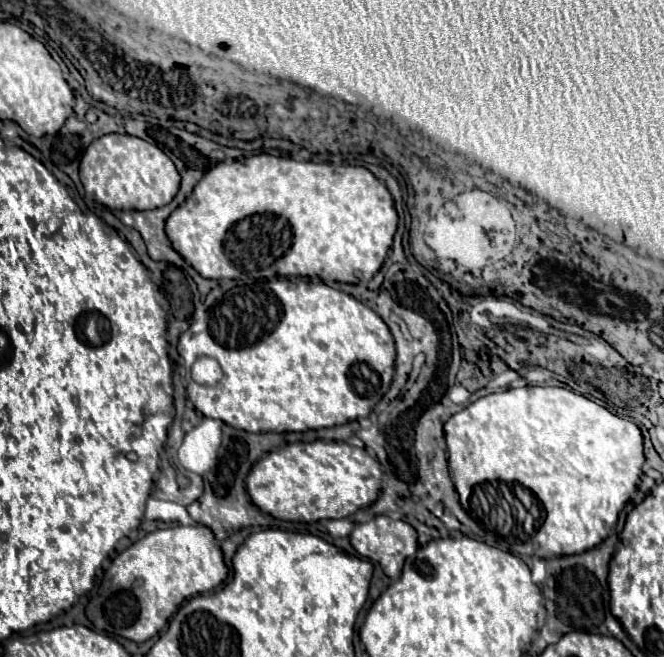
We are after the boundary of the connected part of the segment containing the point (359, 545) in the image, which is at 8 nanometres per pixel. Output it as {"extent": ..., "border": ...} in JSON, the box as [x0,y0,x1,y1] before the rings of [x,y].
{"extent":[351,515,417,581],"border":[[[379,515],[367,523],[355,525],[355,531],[351,533],[351,545],[355,547],[355,551],[371,561],[377,561],[381,565],[381,569],[385,571],[385,575],[393,581],[399,579],[403,563],[407,557],[411,557],[417,551],[417,533],[415,529],[405,523],[405,521],[393,521],[385,515]]]}

